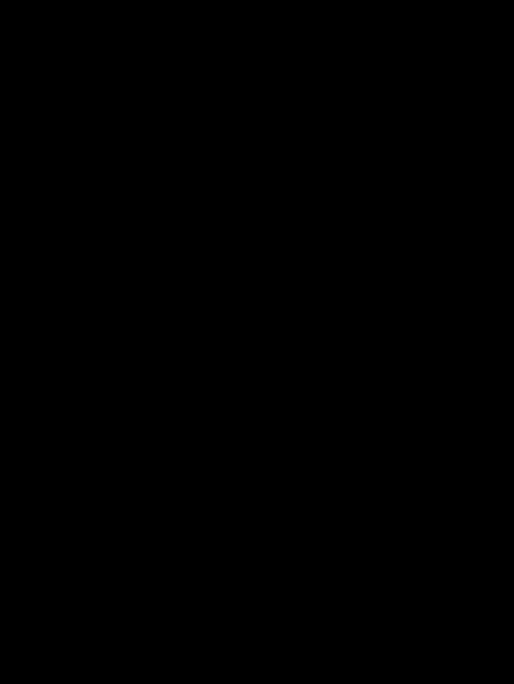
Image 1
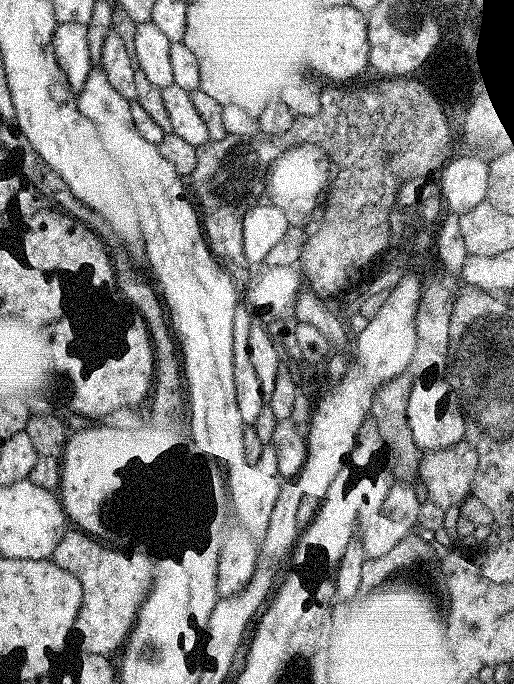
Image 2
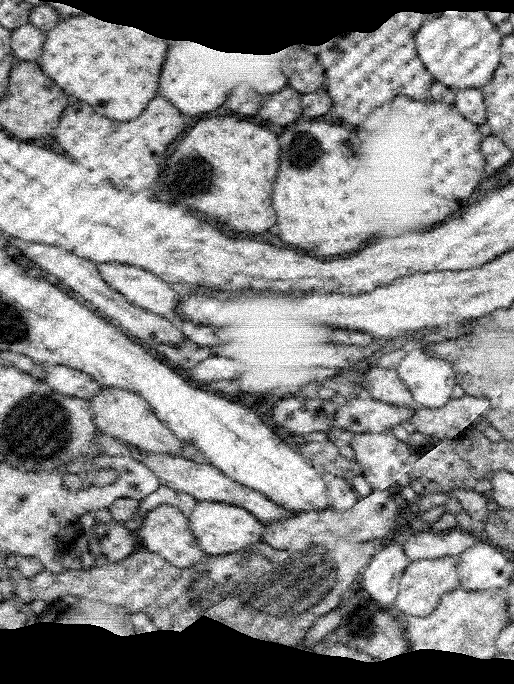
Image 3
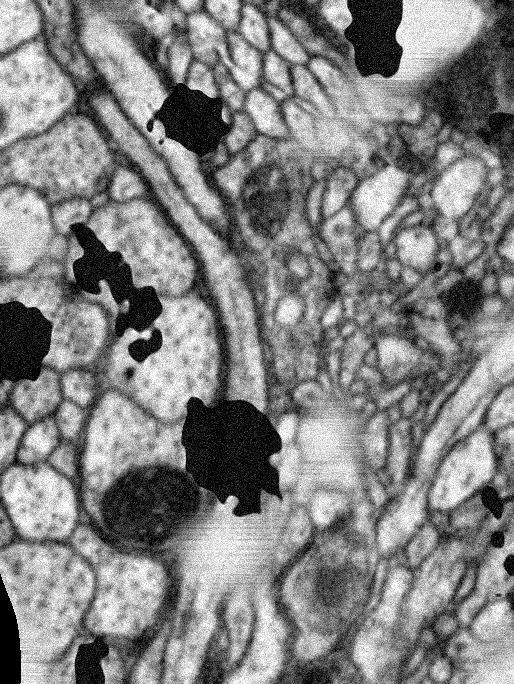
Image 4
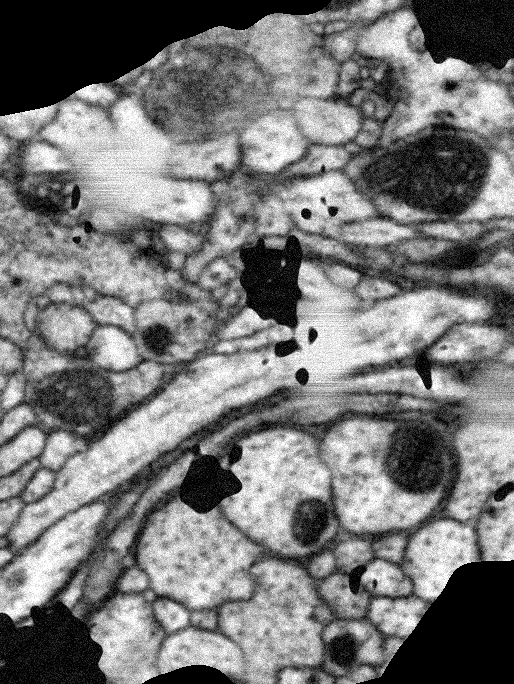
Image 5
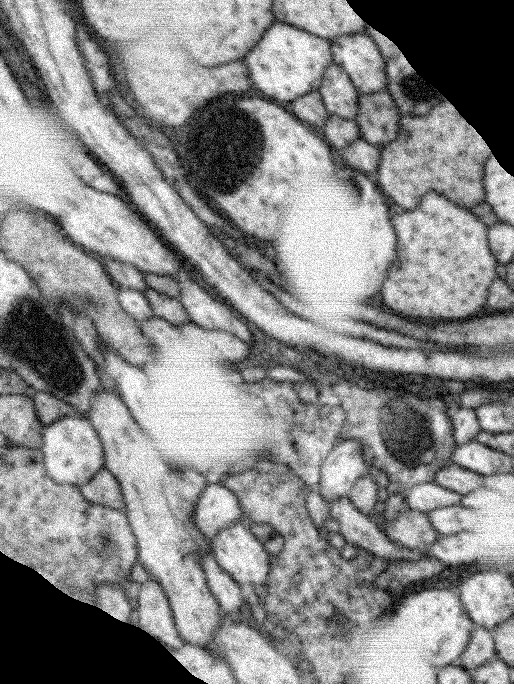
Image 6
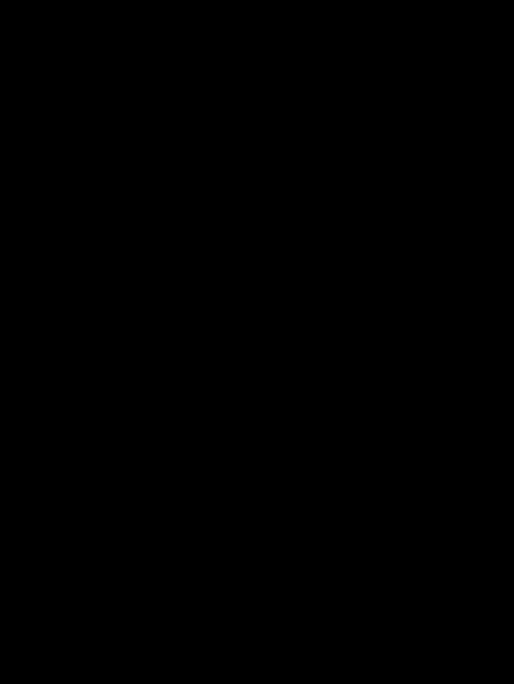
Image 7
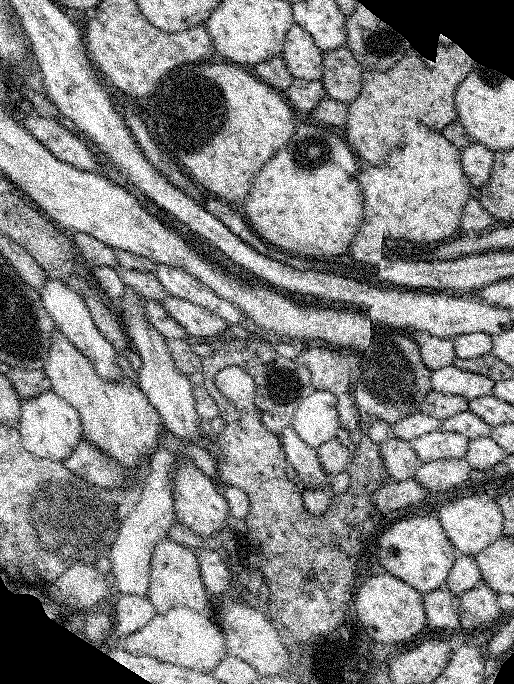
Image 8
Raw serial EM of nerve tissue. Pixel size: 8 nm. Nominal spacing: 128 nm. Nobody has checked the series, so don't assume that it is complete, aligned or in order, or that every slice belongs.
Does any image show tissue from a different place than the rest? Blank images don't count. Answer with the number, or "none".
none

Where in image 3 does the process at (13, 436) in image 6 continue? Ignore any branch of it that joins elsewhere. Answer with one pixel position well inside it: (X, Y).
(164, 531)

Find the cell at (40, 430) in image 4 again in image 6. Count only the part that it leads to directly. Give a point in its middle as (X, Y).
(340, 98)

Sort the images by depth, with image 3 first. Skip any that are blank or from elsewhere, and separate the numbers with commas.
3, 2, 5, 8, 6, 4

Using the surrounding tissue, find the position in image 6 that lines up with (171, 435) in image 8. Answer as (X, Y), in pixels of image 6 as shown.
(203, 468)

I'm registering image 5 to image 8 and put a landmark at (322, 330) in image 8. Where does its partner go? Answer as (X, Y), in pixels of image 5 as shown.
(172, 402)

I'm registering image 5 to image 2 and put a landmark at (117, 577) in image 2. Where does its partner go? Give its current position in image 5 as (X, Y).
(475, 463)

